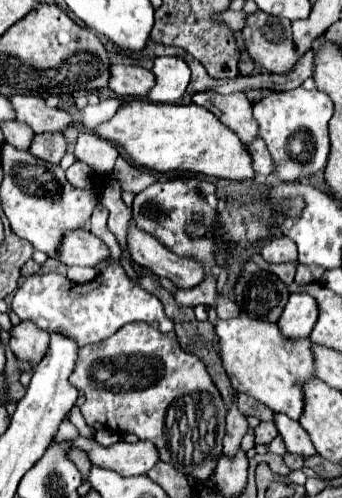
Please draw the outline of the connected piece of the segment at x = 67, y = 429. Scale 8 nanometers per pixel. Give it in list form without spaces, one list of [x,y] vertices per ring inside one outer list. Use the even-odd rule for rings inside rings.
[[[64,420],[62,424],[60,424],[60,428],[58,428],[58,434],[56,434],[56,438],[58,440],[74,440],[74,438],[78,438],[80,434],[78,434],[78,430],[76,430],[76,426],[70,422],[70,420]]]

